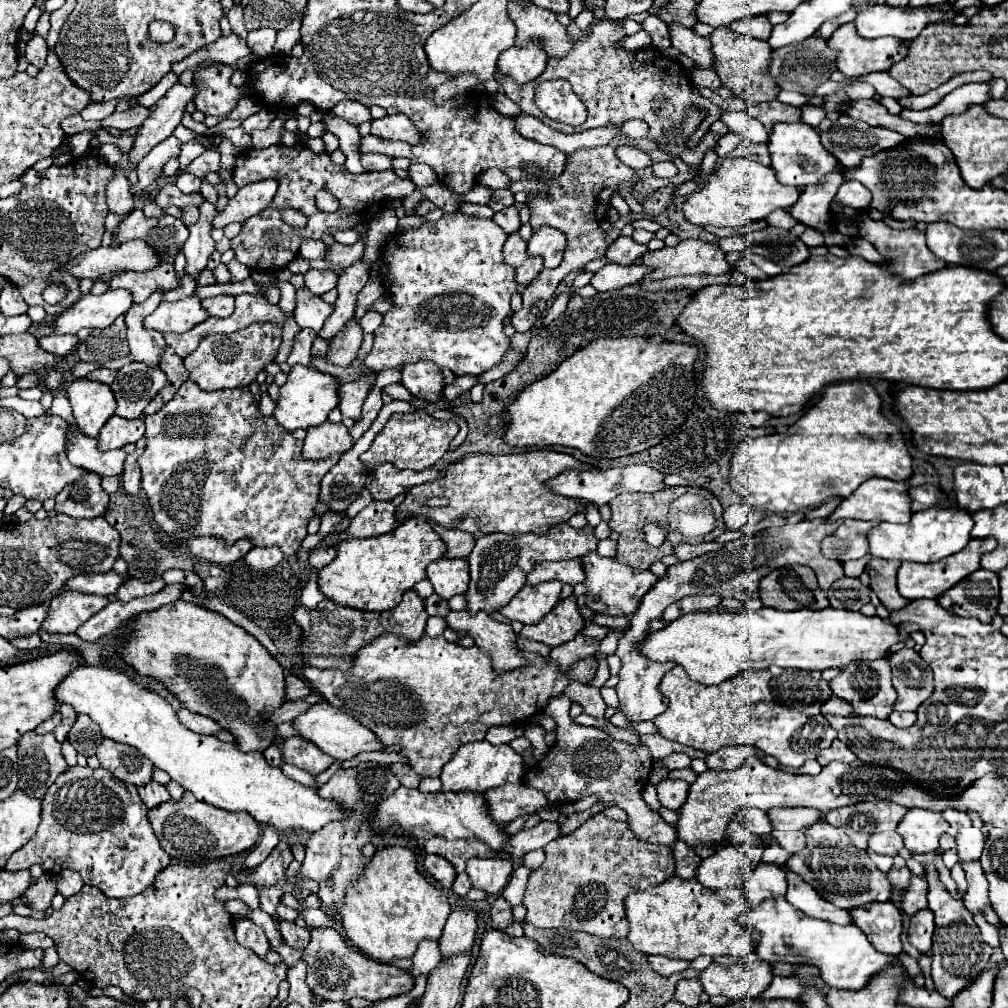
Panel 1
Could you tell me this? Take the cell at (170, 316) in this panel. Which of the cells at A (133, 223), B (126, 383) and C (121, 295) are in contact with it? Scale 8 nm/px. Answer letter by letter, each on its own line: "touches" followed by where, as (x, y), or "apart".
A: apart
B: apart
C: apart

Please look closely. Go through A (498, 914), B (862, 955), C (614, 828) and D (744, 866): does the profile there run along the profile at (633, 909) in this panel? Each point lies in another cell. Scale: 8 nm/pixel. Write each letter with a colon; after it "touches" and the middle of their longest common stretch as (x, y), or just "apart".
A: apart
B: touches (748, 929)
C: touches (636, 891)
D: touches (713, 888)

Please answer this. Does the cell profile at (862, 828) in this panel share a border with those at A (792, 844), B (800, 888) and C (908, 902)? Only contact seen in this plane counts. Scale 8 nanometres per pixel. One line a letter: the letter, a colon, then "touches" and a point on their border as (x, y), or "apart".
A: apart
B: apart
C: apart

